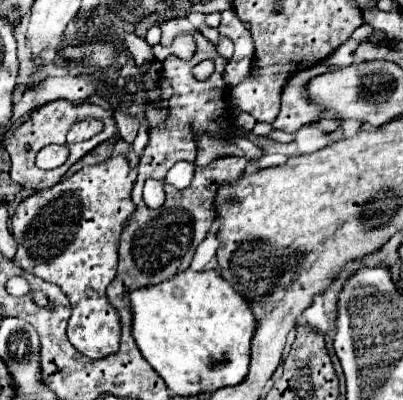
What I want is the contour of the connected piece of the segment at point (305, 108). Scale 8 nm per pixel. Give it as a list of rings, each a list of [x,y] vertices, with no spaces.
[[[313,65],[311,69],[305,69],[303,73],[295,73],[291,81],[287,83],[283,97],[281,97],[281,111],[277,119],[273,121],[273,129],[285,131],[285,133],[295,133],[301,127],[315,123],[323,115],[323,107],[317,103],[311,103],[307,97],[307,83],[323,73],[333,71],[331,65]]]

